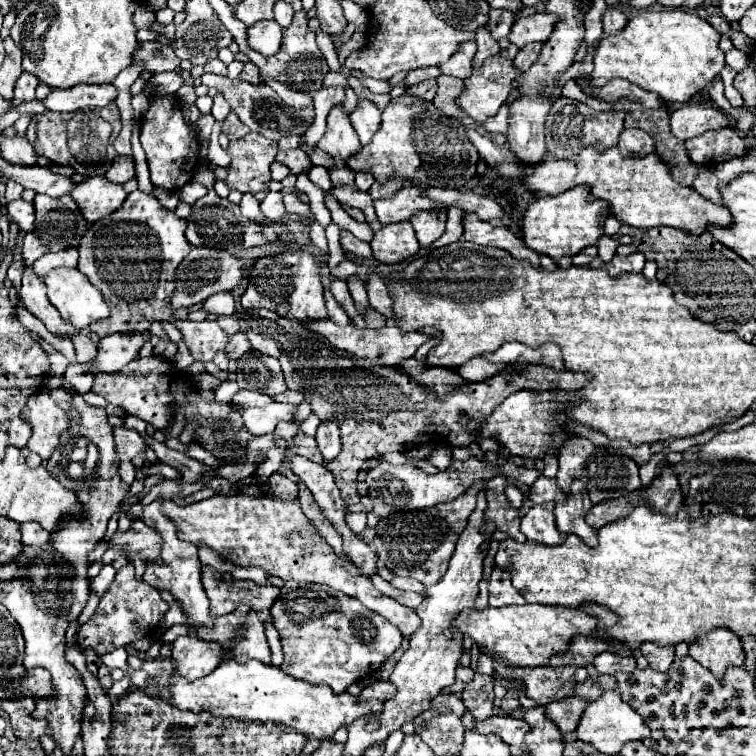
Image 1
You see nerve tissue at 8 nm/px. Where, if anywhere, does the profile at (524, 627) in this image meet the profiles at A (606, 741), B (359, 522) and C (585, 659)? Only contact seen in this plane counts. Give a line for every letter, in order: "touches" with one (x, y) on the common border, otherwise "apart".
A: apart
B: apart
C: touches (569, 646)

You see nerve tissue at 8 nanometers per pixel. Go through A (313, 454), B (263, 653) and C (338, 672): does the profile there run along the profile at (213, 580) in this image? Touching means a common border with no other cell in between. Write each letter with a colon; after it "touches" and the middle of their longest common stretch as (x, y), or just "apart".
A: apart
B: touches (257, 615)
C: touches (272, 606)

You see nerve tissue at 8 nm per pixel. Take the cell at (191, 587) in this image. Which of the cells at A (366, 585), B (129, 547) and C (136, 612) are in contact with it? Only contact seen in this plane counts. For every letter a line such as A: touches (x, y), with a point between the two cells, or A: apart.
A: touches (175, 524)
B: touches (160, 542)
C: touches (151, 585)

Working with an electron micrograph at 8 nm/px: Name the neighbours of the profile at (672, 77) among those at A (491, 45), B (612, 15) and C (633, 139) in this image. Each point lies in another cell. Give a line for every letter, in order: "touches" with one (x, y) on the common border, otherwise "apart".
A: apart
B: touches (618, 31)
C: apart

